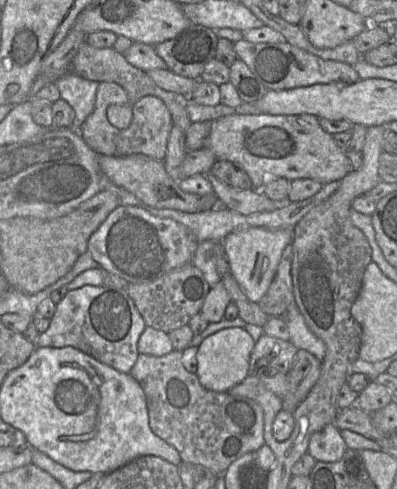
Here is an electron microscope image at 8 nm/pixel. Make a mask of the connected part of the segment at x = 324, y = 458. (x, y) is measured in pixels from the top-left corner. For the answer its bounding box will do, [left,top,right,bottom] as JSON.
[308,423,347,462]

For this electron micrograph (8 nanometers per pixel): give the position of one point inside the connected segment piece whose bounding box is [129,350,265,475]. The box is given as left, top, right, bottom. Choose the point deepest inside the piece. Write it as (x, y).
(212, 429)

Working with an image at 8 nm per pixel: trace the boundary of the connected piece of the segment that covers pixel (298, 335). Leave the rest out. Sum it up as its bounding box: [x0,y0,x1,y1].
[282,303,326,362]

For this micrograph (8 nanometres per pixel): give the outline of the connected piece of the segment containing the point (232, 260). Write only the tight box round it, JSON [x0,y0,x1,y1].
[222,227,292,303]

